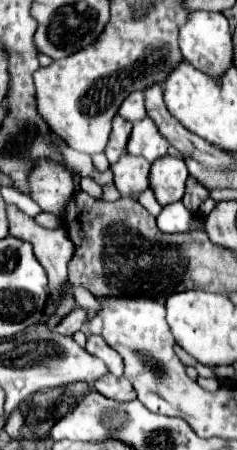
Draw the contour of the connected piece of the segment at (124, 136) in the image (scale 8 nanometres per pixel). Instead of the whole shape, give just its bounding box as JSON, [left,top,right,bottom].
[105,114,131,162]

